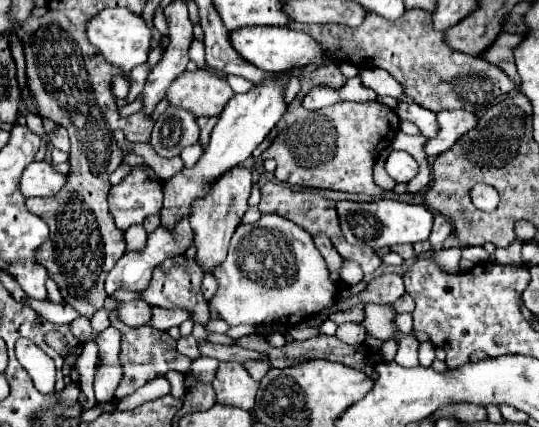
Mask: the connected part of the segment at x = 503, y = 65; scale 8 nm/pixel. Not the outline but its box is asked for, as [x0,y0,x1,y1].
[479,33,521,87]

